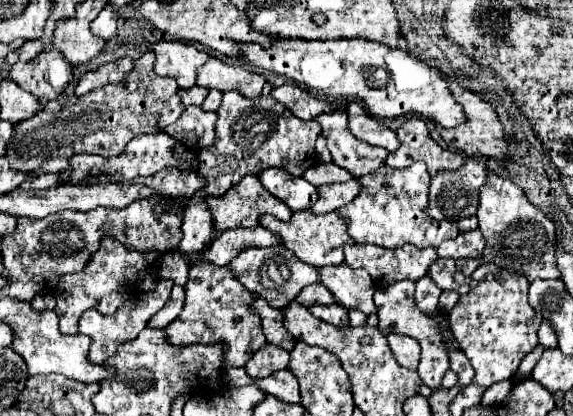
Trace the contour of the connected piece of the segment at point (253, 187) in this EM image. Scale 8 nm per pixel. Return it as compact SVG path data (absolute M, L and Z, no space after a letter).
M245 176L239 184L229 188L229 192L225 192L225 196L209 196L207 204L209 204L211 218L213 218L213 230L217 230L217 232L225 232L231 228L257 226L261 214L273 214L283 222L289 220L293 214L287 204L281 204L281 200L277 200L275 196L269 196L269 192L265 192L265 188L257 180L257 176Z

